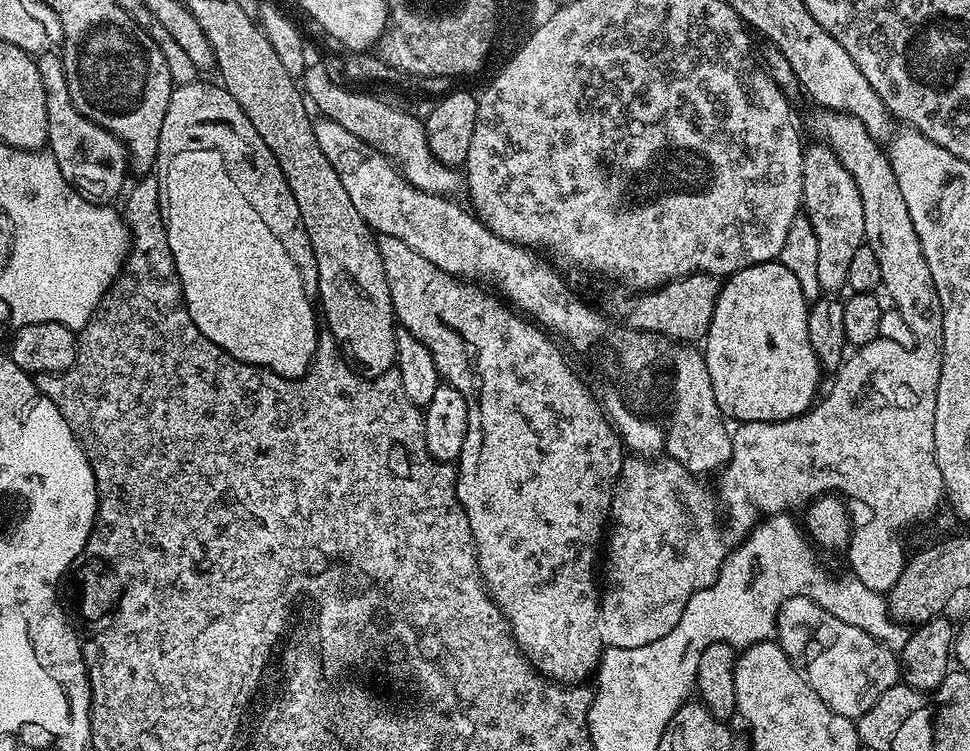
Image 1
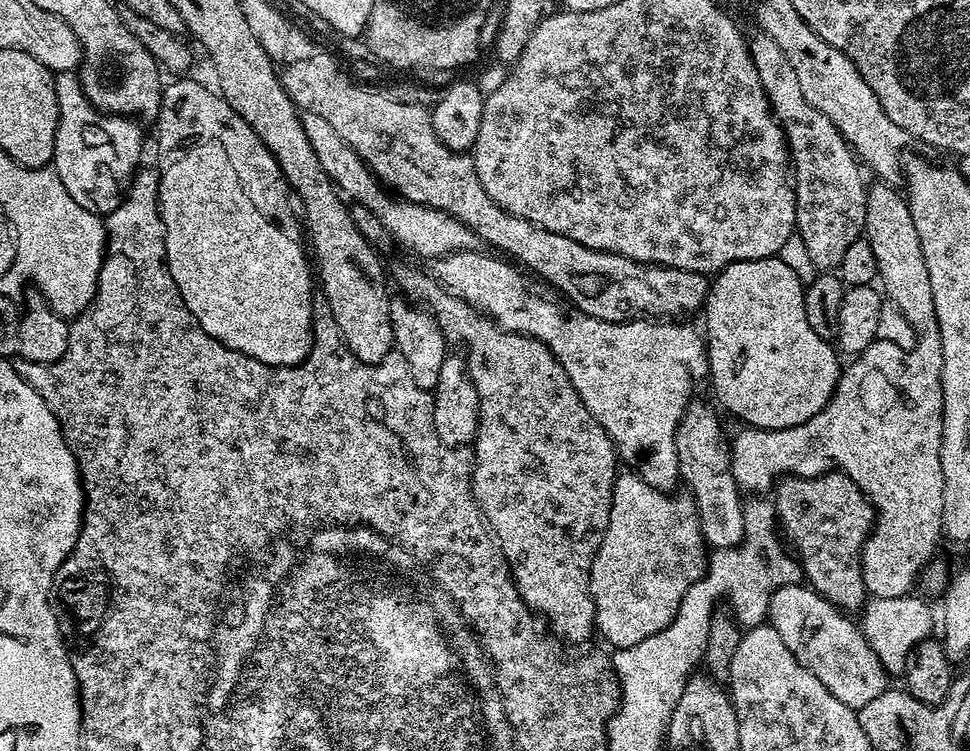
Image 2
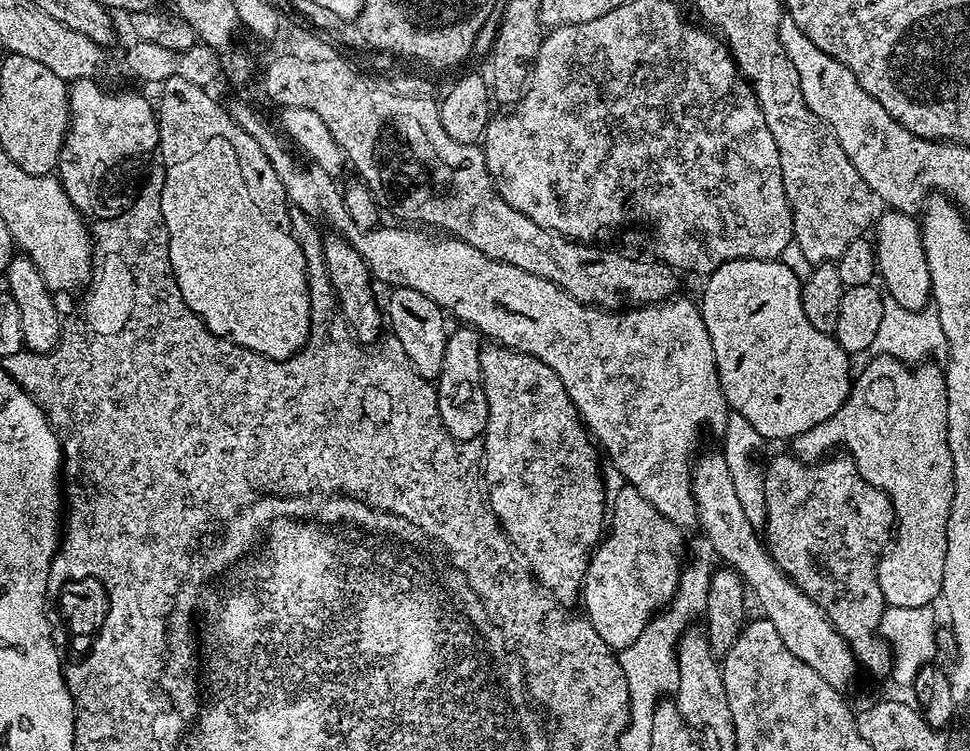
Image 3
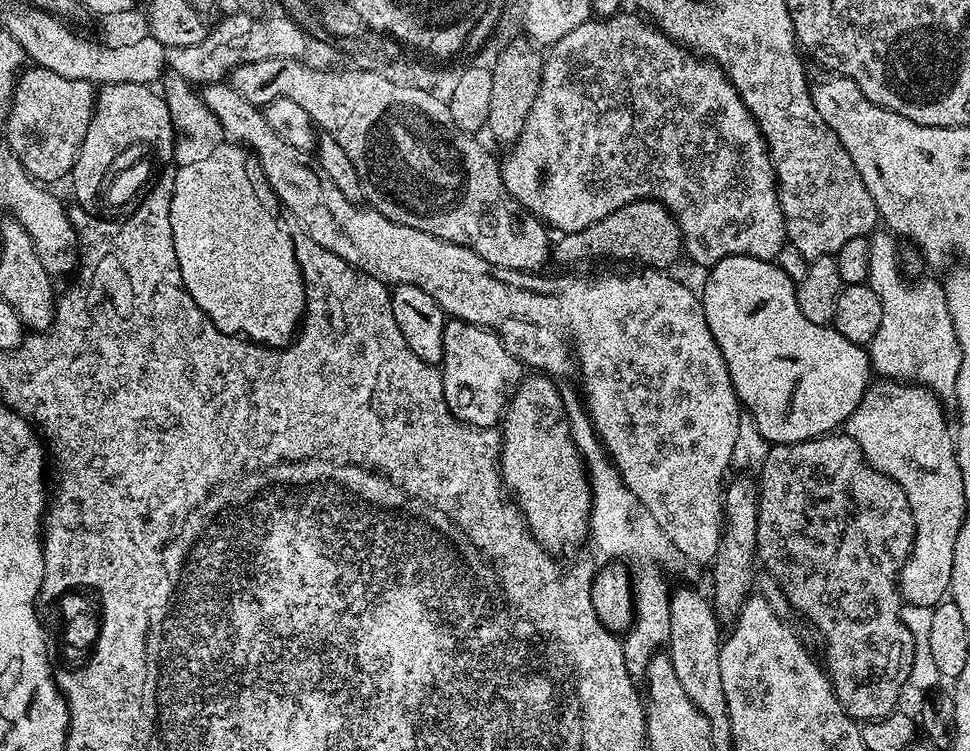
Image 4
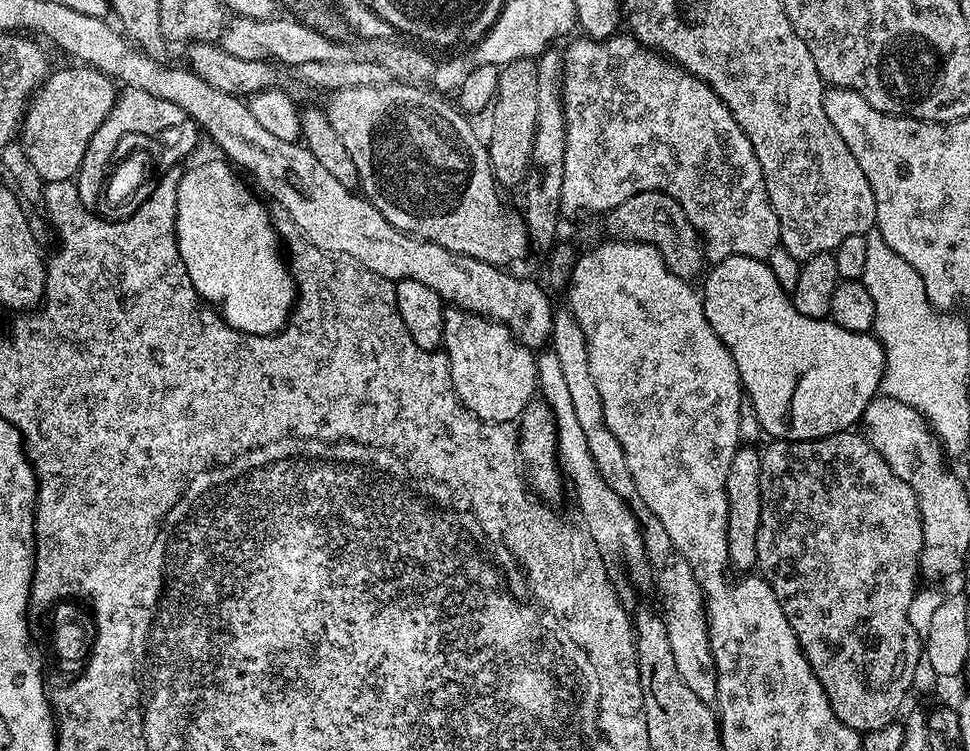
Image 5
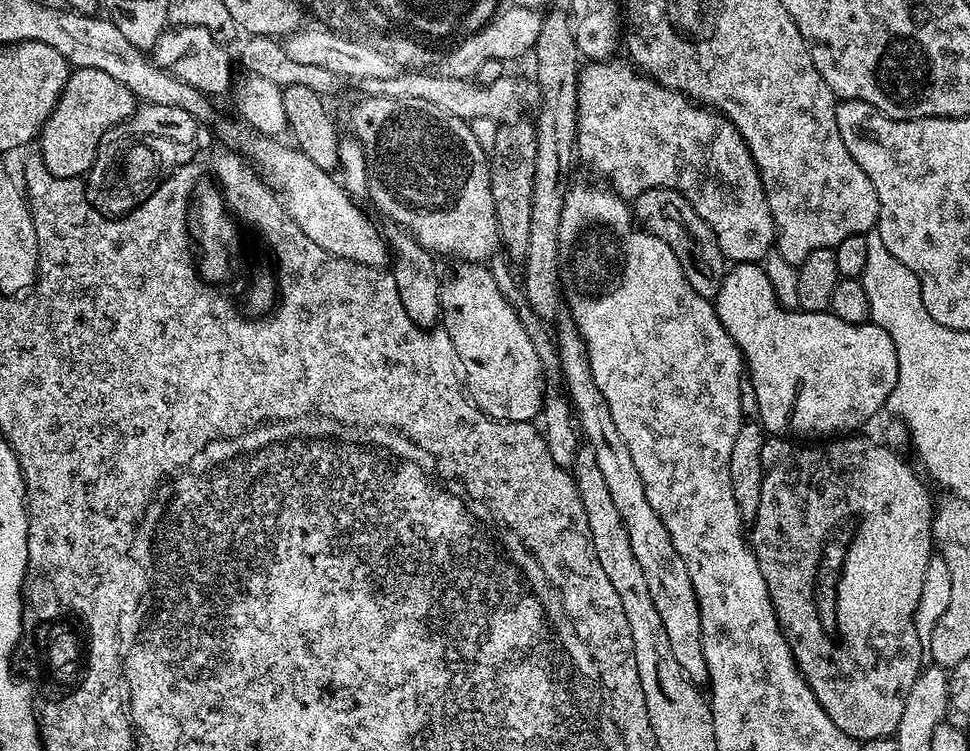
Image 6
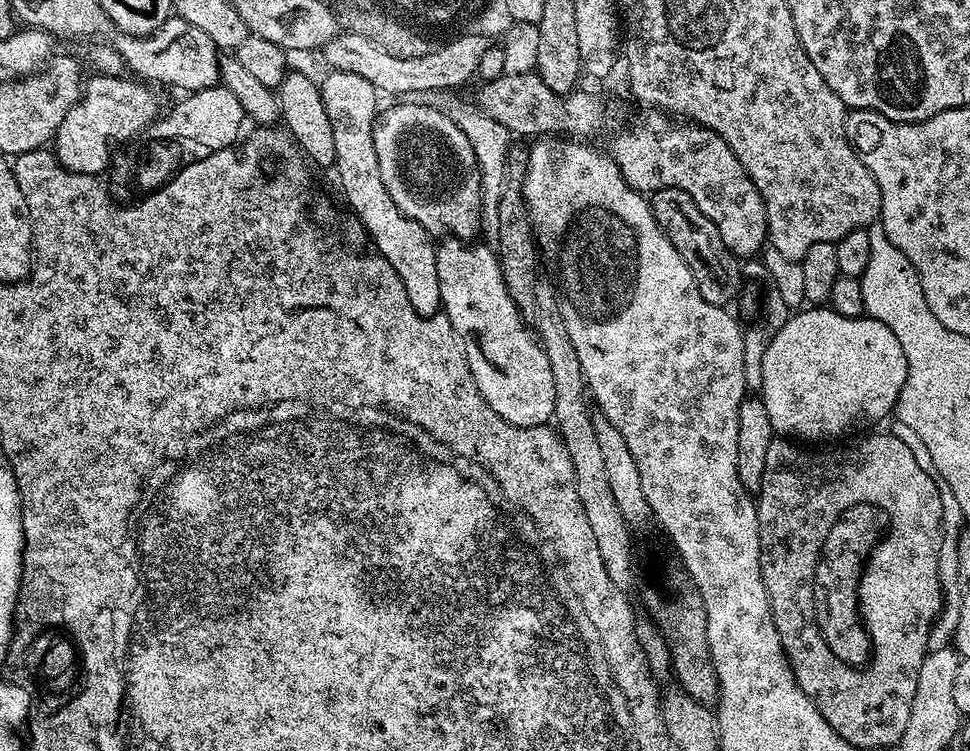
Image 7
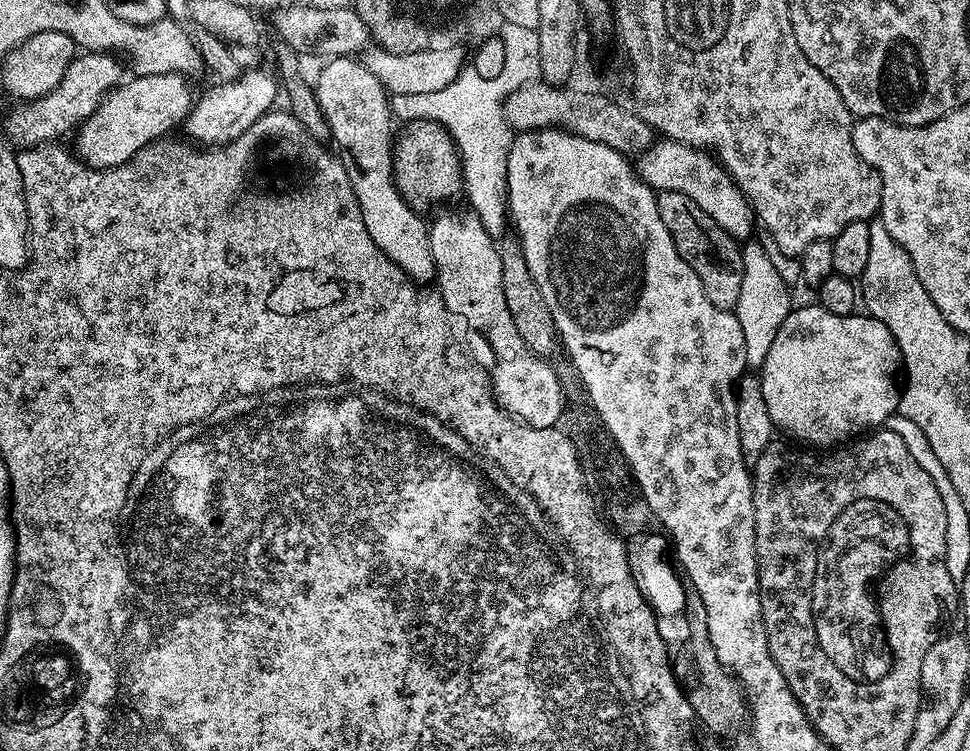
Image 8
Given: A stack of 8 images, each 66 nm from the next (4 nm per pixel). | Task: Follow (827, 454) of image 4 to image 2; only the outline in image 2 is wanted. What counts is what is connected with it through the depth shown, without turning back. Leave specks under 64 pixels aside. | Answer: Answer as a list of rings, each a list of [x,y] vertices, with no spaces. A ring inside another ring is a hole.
[[[827,472],[824,476],[814,478],[789,476],[775,485],[774,503],[779,531],[787,547],[799,560],[807,587],[814,589],[819,596],[826,598],[845,613],[859,613],[866,603],[866,580],[864,584],[864,568],[860,565],[860,551],[863,550],[868,535],[874,532],[874,509],[864,491],[843,472]]]

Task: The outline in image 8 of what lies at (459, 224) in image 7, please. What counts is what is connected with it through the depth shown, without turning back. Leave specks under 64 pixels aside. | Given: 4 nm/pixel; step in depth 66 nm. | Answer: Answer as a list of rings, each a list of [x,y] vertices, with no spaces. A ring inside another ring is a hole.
[[[430,119],[410,120],[403,127],[405,128],[401,132],[399,129],[395,137],[392,150],[392,173],[402,198],[410,207],[419,209],[420,204],[444,204],[447,200],[454,199],[456,195],[460,196],[465,191],[463,166],[460,152],[447,129]]]

